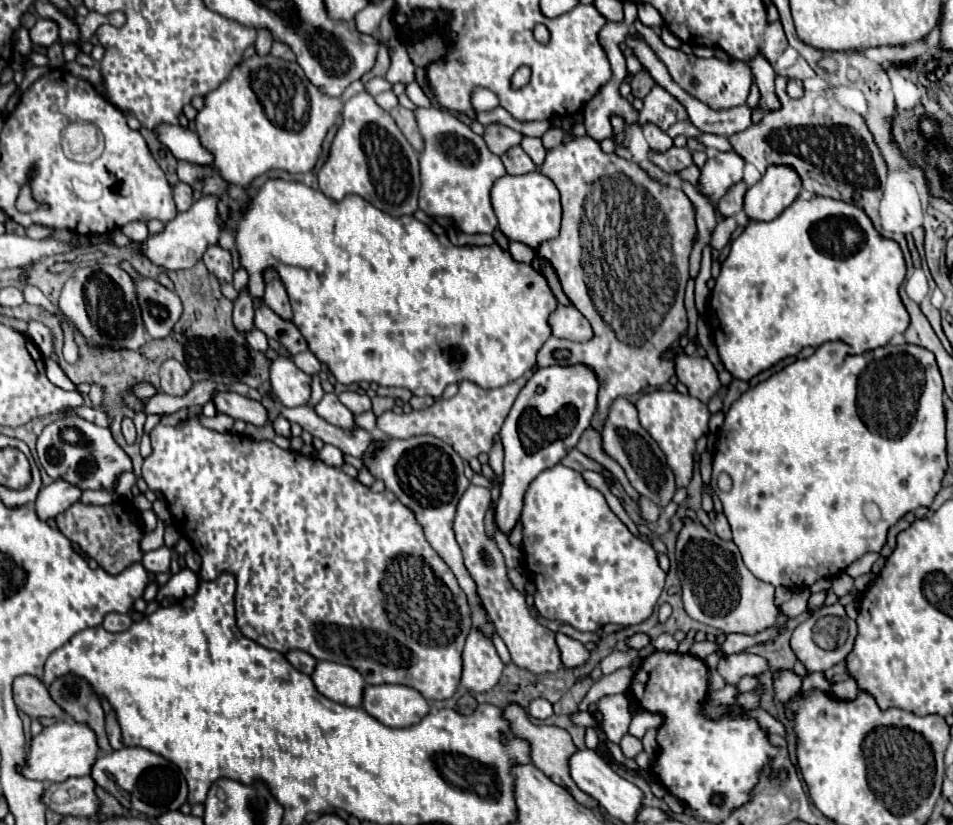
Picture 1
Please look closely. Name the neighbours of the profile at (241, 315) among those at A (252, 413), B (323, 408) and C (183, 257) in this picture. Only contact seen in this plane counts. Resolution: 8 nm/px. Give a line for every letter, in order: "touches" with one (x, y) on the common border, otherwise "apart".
A: apart
B: apart
C: apart

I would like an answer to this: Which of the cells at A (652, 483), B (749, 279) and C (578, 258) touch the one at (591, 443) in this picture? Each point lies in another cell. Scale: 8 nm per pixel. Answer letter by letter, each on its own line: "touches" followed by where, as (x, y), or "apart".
A: touches (619, 466)
B: apart
C: touches (595, 428)

